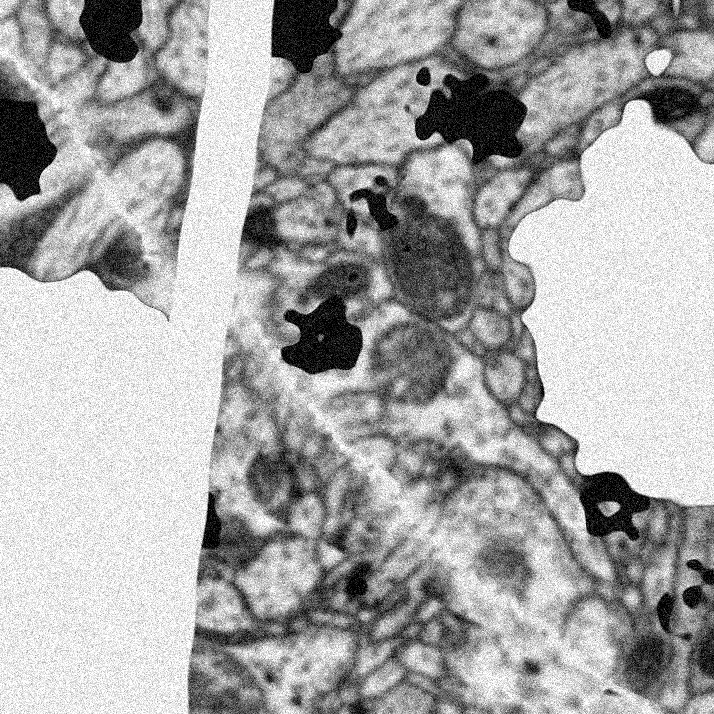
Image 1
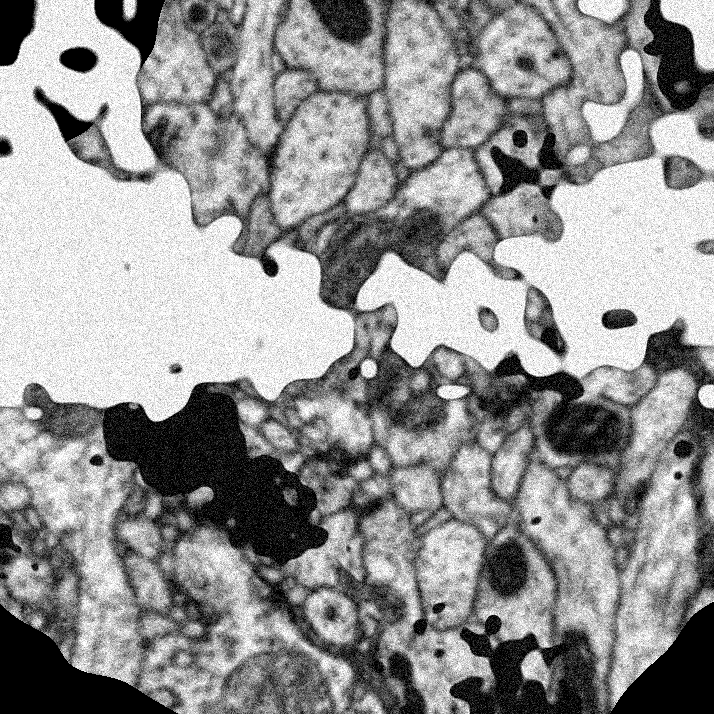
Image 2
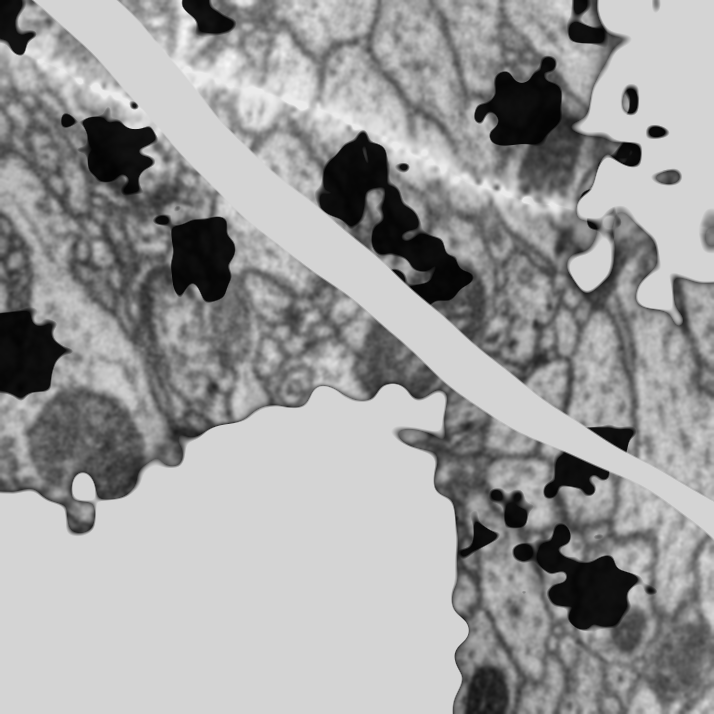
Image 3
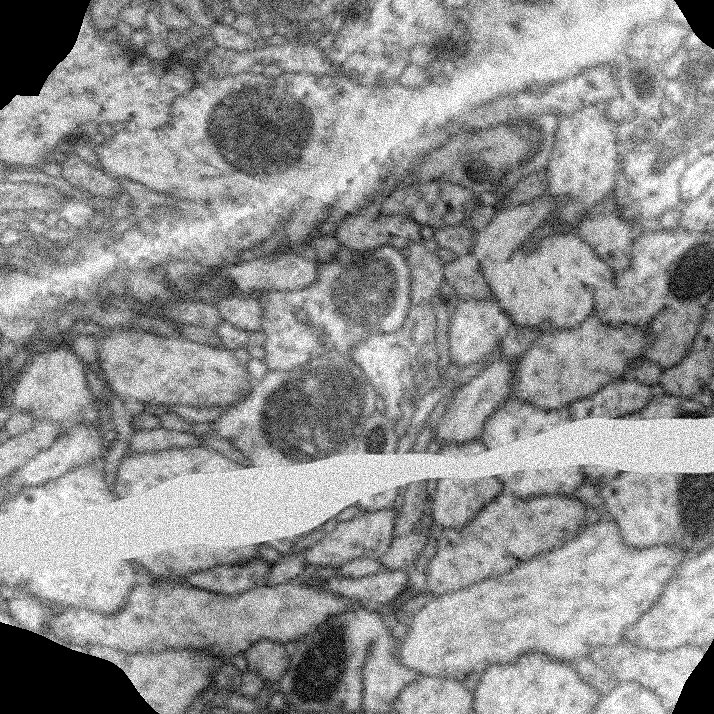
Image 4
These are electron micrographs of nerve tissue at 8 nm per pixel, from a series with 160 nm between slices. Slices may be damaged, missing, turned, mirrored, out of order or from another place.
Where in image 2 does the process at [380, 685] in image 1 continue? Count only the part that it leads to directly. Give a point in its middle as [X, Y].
[155, 595]

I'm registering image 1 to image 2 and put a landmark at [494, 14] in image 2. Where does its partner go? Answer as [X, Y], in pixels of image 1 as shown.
[539, 15]

